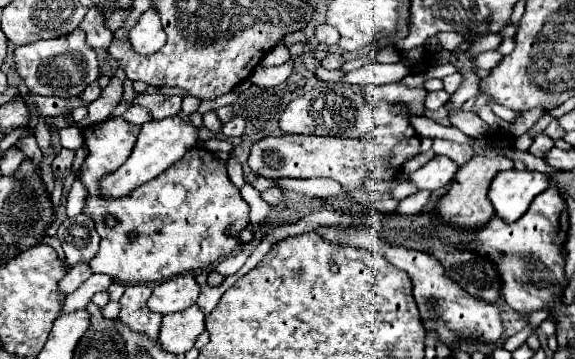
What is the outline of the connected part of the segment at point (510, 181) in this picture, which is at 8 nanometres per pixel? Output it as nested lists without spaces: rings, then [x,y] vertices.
[[[506,170],[500,172],[488,190],[488,198],[496,210],[496,216],[506,224],[516,222],[528,210],[530,202],[550,186],[546,174],[530,170]]]

